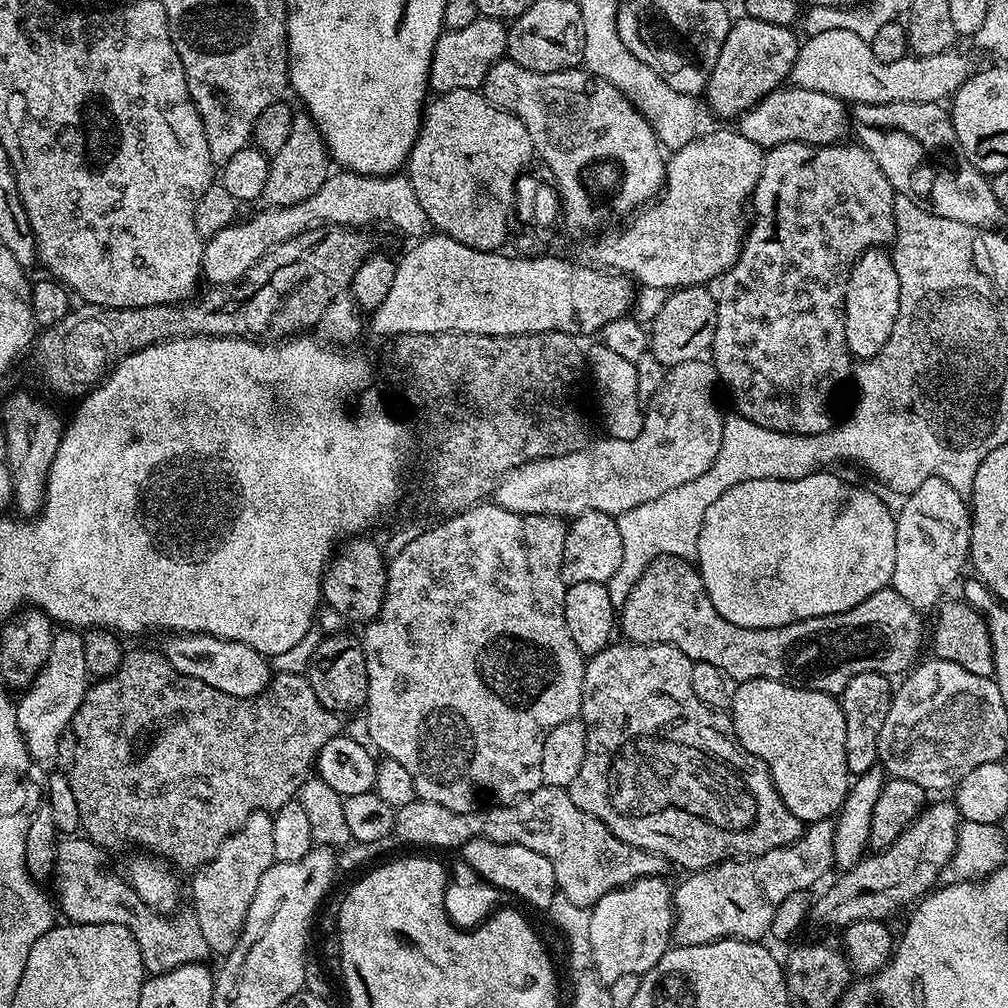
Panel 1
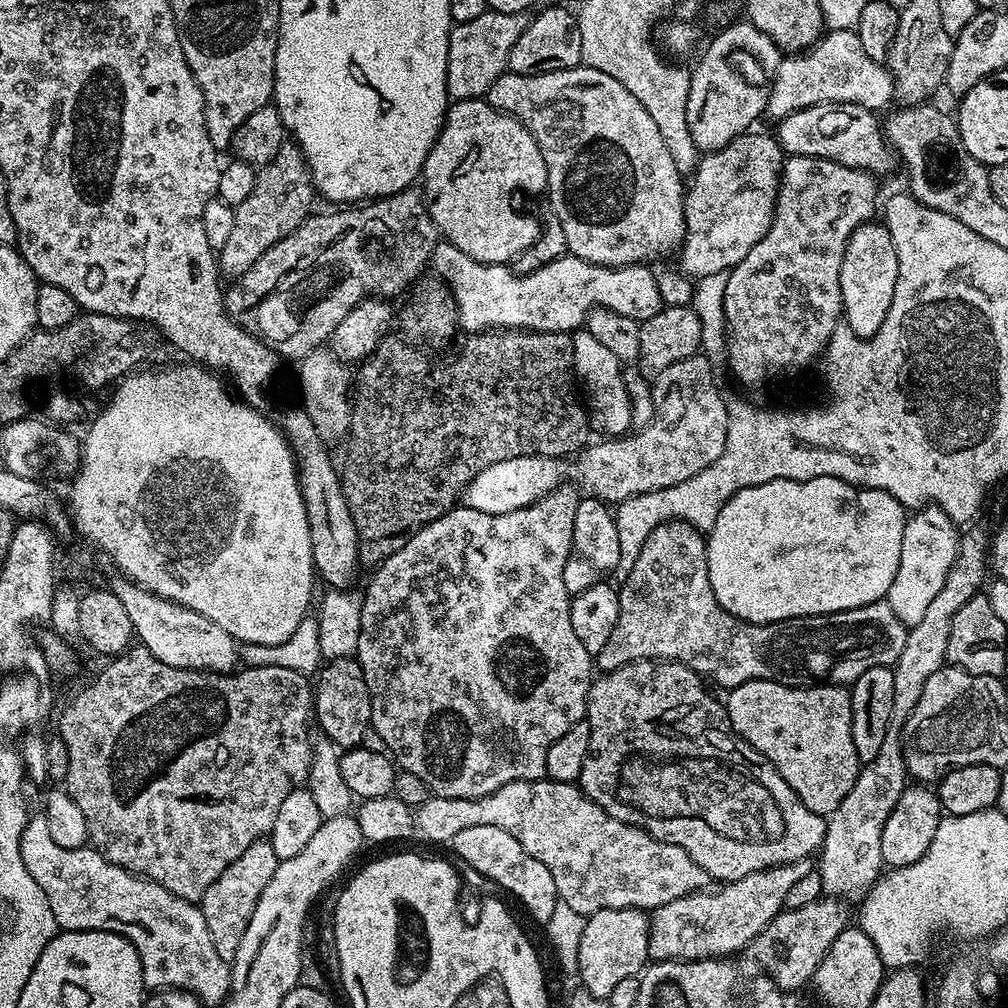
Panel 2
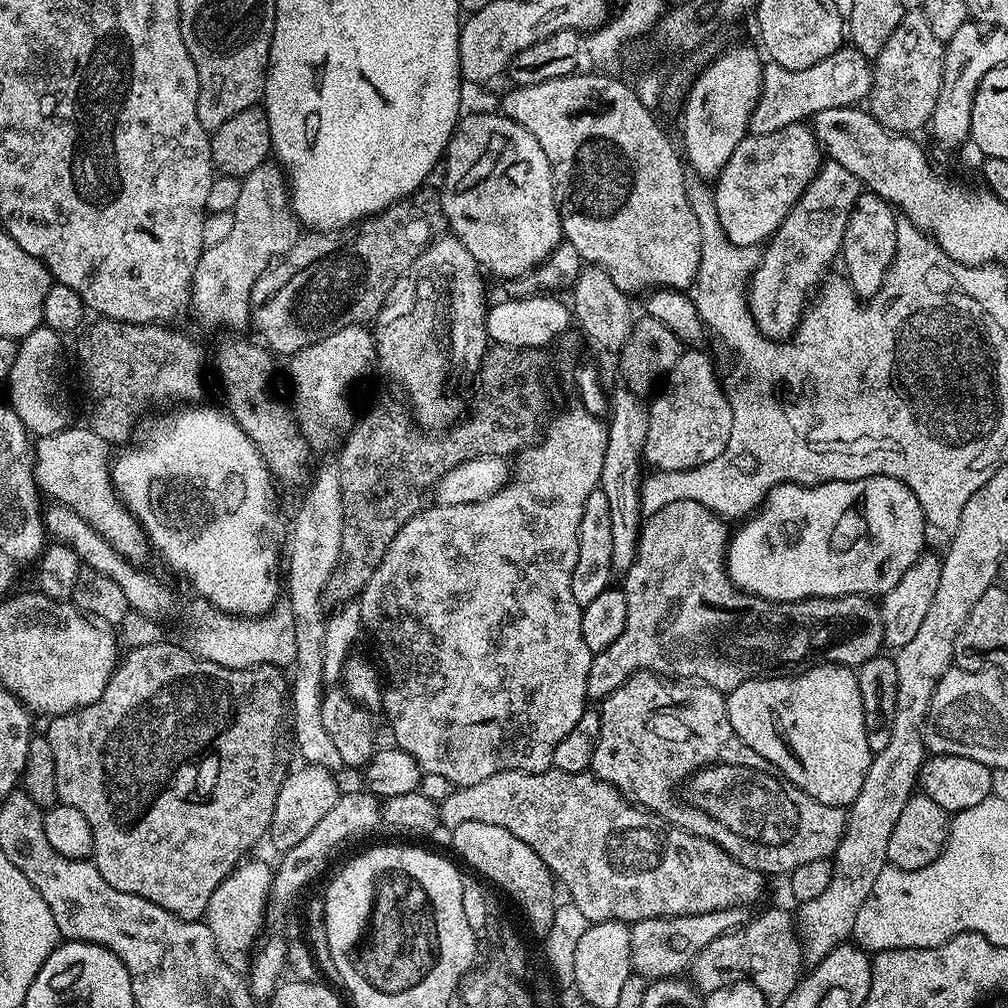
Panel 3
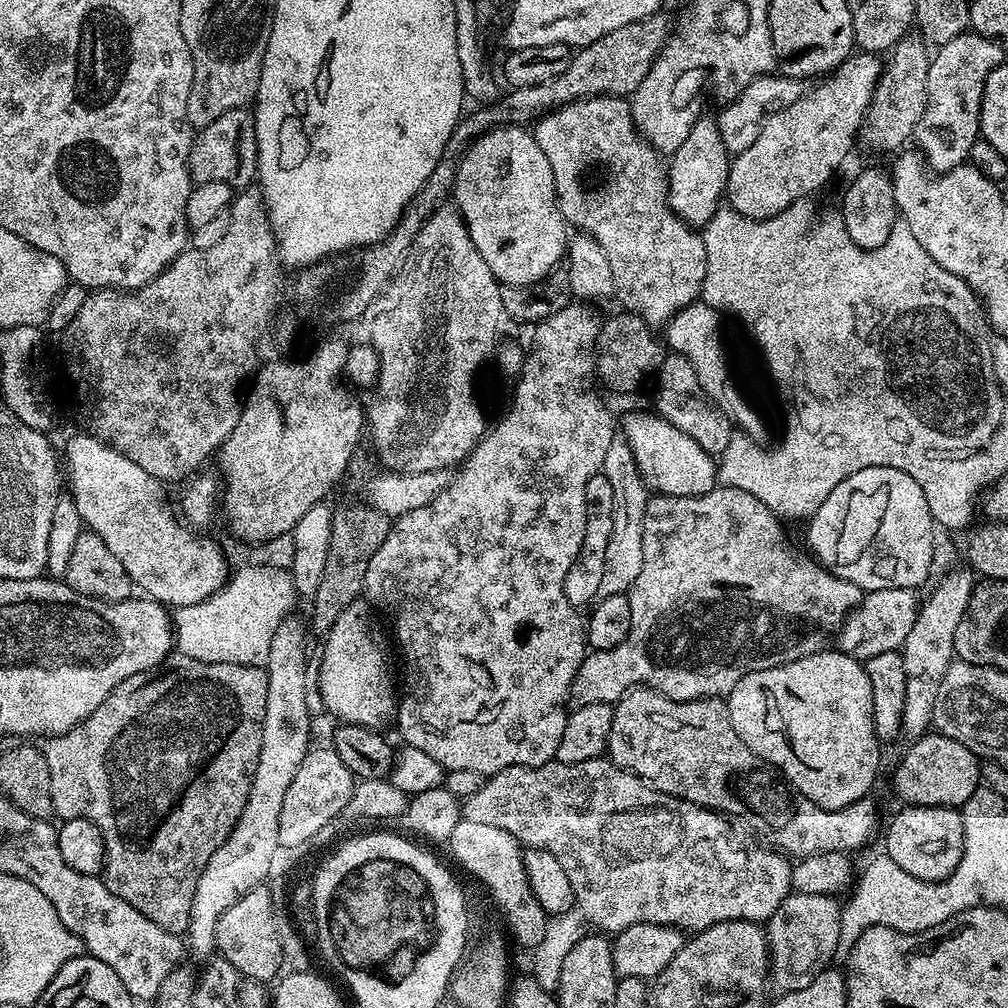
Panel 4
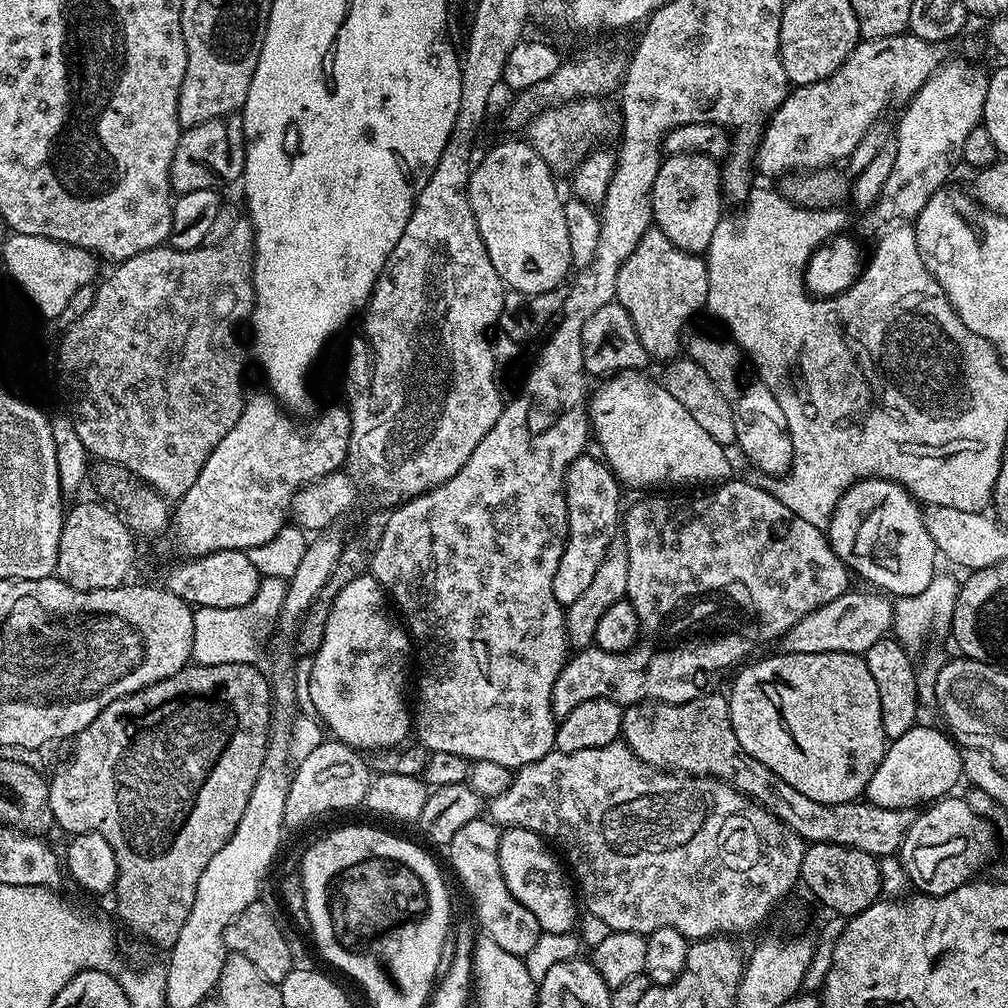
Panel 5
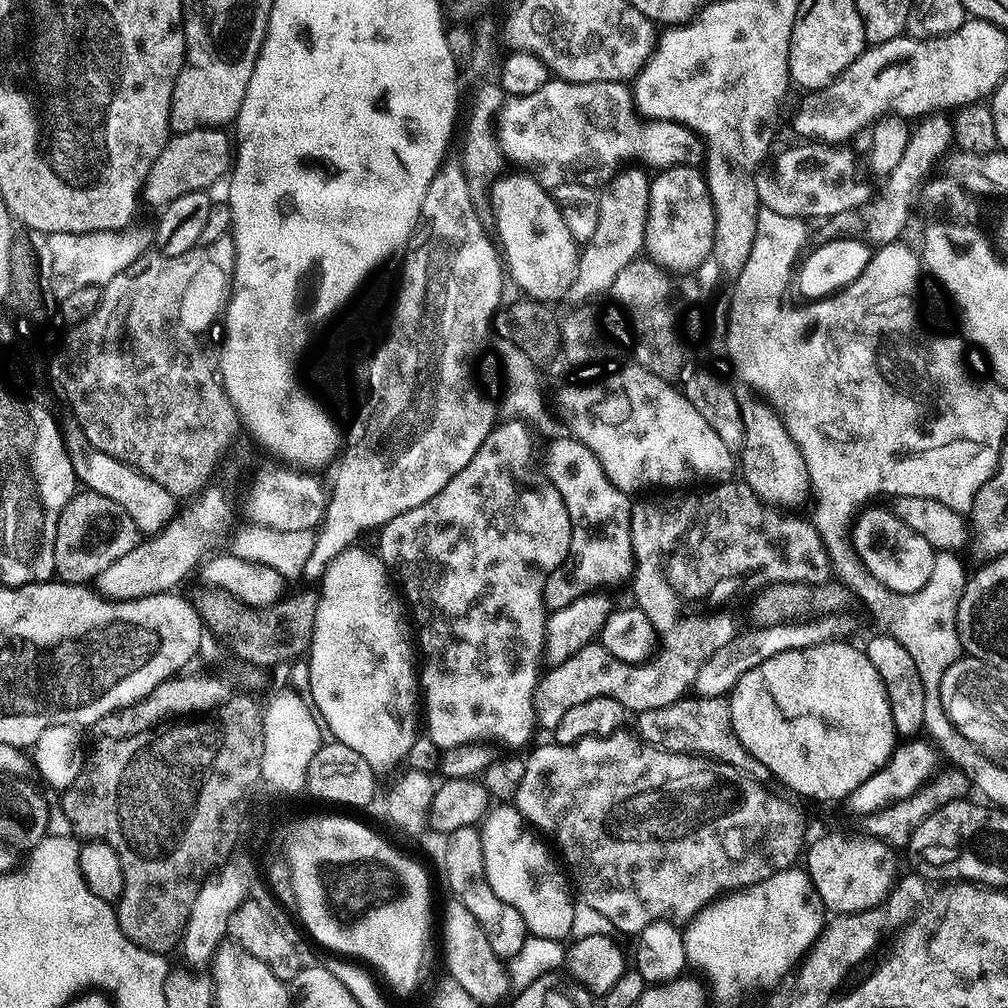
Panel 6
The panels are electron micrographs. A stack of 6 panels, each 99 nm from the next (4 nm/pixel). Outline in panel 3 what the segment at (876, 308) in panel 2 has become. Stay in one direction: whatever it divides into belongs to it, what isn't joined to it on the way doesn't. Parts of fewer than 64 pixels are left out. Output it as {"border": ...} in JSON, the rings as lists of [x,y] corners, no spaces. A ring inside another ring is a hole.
{"border":[[[867,190],[861,191],[860,197],[856,199],[850,210],[850,218],[846,222],[844,241],[840,250],[846,279],[861,298],[870,298],[878,294],[878,290],[884,285],[884,279],[896,253],[897,219],[898,212],[893,205]]]}

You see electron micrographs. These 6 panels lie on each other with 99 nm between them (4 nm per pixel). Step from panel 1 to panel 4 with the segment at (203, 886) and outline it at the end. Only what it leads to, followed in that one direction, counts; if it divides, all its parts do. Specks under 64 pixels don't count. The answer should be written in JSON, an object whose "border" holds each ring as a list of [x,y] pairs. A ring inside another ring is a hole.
{"border":[[[261,886],[242,894],[222,918],[218,918],[218,930],[216,931],[216,952],[230,966],[234,966],[244,980],[259,980],[261,982],[272,982],[281,975],[284,964],[282,944],[279,941],[278,925],[275,921],[274,902],[271,901],[273,889]]]}

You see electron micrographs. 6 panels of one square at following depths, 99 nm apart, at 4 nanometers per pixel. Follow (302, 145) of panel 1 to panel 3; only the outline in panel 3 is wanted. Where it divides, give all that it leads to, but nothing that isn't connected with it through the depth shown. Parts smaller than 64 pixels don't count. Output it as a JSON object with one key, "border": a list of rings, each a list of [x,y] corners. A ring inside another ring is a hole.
{"border":[[[269,158],[262,162],[262,166],[257,166],[255,170],[250,170],[250,174],[246,174],[240,180],[240,193],[238,194],[238,202],[232,208],[231,212],[234,214],[234,227],[223,242],[217,242],[215,246],[205,248],[204,253],[201,254],[198,260],[198,266],[194,270],[194,278],[192,279],[192,302],[190,305],[191,311],[197,312],[202,319],[208,324],[221,324],[224,328],[248,328],[252,318],[252,291],[254,290],[254,282],[258,282],[258,278],[271,268],[281,256],[291,250],[296,241],[300,239],[302,235],[302,225],[299,220],[296,219],[296,212],[292,208],[292,197],[290,195],[289,185],[286,183],[286,177],[284,175],[284,169],[280,167],[279,163],[275,159]]]}

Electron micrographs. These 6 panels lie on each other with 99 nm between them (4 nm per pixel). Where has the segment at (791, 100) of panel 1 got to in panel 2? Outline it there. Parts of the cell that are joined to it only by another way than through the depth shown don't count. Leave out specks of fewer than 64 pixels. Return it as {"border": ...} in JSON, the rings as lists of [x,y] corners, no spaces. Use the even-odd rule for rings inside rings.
{"border":[[[819,104],[798,110],[775,125],[774,135],[788,156],[809,156],[838,162],[842,166],[863,168],[883,178],[898,168],[898,157],[892,150],[877,113],[857,104]]]}

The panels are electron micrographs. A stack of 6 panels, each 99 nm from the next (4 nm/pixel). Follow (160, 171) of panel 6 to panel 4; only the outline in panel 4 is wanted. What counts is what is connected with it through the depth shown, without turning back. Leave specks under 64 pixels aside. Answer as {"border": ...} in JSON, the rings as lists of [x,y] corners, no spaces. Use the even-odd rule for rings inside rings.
{"border":[[[248,108],[226,110],[222,118],[214,118],[210,126],[195,133],[188,159],[193,185],[202,182],[226,182],[233,190],[243,190],[257,179],[257,166],[256,117]]]}

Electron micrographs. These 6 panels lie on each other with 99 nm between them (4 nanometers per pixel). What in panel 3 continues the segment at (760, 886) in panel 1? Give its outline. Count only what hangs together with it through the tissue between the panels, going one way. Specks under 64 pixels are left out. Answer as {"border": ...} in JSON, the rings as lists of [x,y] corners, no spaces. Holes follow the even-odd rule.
{"border":[[[743,907],[714,910],[706,914],[686,914],[685,916],[663,916],[662,918],[646,918],[631,925],[630,954],[635,975],[646,976],[649,981],[676,978],[680,972],[689,967],[692,959],[714,938],[732,932],[749,918]]]}

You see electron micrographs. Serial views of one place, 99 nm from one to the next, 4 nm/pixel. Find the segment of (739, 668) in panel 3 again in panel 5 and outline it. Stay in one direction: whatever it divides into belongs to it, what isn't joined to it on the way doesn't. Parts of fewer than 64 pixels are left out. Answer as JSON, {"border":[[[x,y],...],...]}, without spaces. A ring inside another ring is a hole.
{"border":[[[729,479],[719,486],[713,487],[709,496],[700,496],[697,500],[687,500],[684,496],[656,496],[660,494],[644,494],[641,500],[636,500],[632,505],[627,505],[622,516],[622,540],[628,549],[628,565],[630,574],[628,575],[629,593],[648,592],[652,600],[664,600],[664,620],[648,604],[642,602],[636,604],[636,613],[640,619],[640,639],[632,645],[626,652],[604,652],[598,647],[590,647],[575,654],[569,655],[568,661],[564,663],[562,674],[558,674],[558,682],[554,682],[554,694],[552,695],[552,713],[557,721],[564,720],[570,710],[574,710],[582,702],[590,702],[590,698],[606,698],[610,702],[621,706],[631,706],[643,704],[645,702],[655,702],[658,704],[685,704],[691,700],[696,700],[702,694],[709,691],[708,683],[715,678],[719,672],[724,672],[727,668],[735,669],[743,665],[745,661],[753,655],[755,648],[760,648],[763,644],[772,644],[779,641],[794,625],[808,614],[826,606],[826,602],[834,602],[842,593],[849,591],[848,576],[850,570],[834,554],[834,550],[828,544],[827,535],[821,529],[815,528],[806,518],[798,518],[790,506],[782,506],[778,502],[776,495],[767,487],[759,488],[756,484],[747,484],[744,480]],[[692,576],[709,576],[712,580],[733,580],[732,588],[724,584],[721,588],[716,588],[713,592],[700,592],[700,584],[692,580]],[[700,636],[716,636],[716,641],[709,648],[699,648],[696,643]]]}

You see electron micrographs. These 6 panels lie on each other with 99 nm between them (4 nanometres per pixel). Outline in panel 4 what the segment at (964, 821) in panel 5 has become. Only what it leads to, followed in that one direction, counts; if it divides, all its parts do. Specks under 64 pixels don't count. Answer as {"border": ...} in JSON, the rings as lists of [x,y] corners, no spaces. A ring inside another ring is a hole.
{"border":[[[934,806],[901,807],[901,812],[888,824],[883,851],[907,874],[928,883],[937,883],[954,873],[963,856],[963,818],[954,808]]]}

